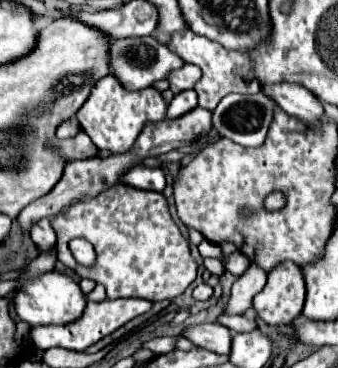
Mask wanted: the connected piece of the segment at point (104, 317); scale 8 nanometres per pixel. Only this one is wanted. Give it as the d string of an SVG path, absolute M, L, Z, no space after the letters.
M132 297L132 299L104 299L102 303L88 301L88 305L84 309L84 315L78 321L74 321L70 325L62 325L62 327L58 327L58 325L54 325L54 327L34 327L30 331L30 337L32 337L34 345L42 351L46 351L50 347L64 347L64 349L72 349L72 351L84 351L90 345L104 339L106 335L120 329L122 325L126 325L128 321L136 319L138 315L148 313L152 309L152 305L154 305L152 301L136 299L136 297Z

